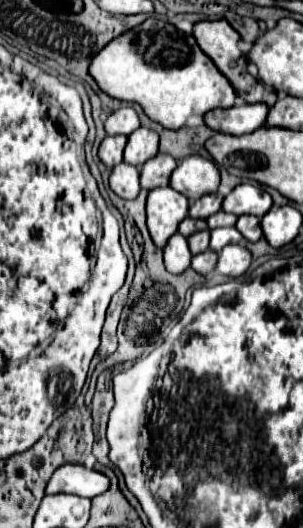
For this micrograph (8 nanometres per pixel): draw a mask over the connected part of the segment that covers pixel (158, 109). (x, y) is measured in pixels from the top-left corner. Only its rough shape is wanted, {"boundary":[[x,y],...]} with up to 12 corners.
{"boundary":[[156,16],[90,74],[170,130],[238,98],[196,38]]}

